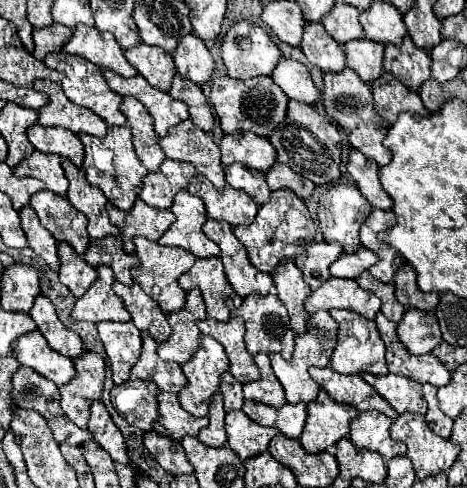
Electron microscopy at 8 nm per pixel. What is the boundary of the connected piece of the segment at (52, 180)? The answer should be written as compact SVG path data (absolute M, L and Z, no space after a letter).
M34 150L30 156L26 156L22 162L18 162L14 166L14 174L38 178L54 194L66 196L68 180L64 176L62 166L60 166L60 156L56 156L56 154L44 154L44 152Z

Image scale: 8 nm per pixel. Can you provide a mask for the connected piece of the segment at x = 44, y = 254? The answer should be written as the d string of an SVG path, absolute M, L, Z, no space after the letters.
M24 206L20 212L20 220L22 220L22 230L28 238L30 248L50 266L50 270L58 272L58 252L56 252L56 240L54 236L40 224L36 212L30 206Z

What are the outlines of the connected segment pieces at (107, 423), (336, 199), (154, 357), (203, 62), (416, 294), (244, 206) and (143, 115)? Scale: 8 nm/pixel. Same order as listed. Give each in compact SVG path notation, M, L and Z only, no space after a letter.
M98 400L90 406L90 422L88 422L88 430L94 436L94 442L100 444L114 462L126 464L130 462L128 458L128 450L124 444L124 438L120 434L120 430L116 428L116 424L112 422L108 410L104 408L104 404Z
M338 184L328 188L320 196L320 206L316 210L324 240L338 242L344 252L358 250L358 230L368 218L370 210L370 202L362 198L354 184Z
M142 332L142 354L132 366L132 376L140 380L150 380L158 386L158 390L174 394L178 394L182 386L186 386L186 376L182 374L180 366L162 360L156 352L156 340L146 332Z
M196 34L182 36L182 42L178 42L178 48L172 52L172 58L176 70L196 84L206 82L214 72L214 60L206 44Z
M404 264L396 276L394 276L394 294L396 300L406 306L406 308L418 308L418 310L434 310L438 304L438 294L436 292L420 292L416 286L416 272L410 264Z
M200 174L190 180L188 192L190 190L198 190L196 194L204 200L204 206L208 210L208 216L214 218L214 220L224 220L230 226L238 226L238 224L250 224L256 218L258 206L242 190L236 190L232 186L226 186L222 192L218 192Z
M130 96L122 98L120 108L132 128L132 144L134 144L134 152L136 152L138 160L142 162L142 166L146 170L150 170L150 172L158 170L166 156L162 154L162 148L158 146L158 134L154 132L152 116L146 112L142 102L138 102L136 98L130 98Z

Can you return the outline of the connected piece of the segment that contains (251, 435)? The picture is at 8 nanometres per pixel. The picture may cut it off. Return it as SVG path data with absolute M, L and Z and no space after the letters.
M232 410L226 414L226 434L228 446L246 460L266 452L268 442L278 434L278 430L252 422L242 410Z

